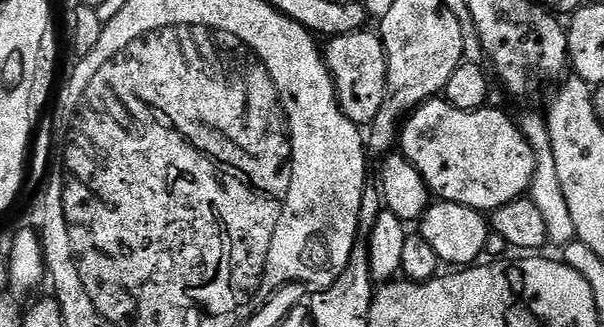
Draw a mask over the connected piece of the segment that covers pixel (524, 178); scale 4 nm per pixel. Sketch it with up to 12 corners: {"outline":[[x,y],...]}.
{"outline":[[433,98],[399,151],[433,197],[491,214],[531,189],[534,150],[492,107]]}

